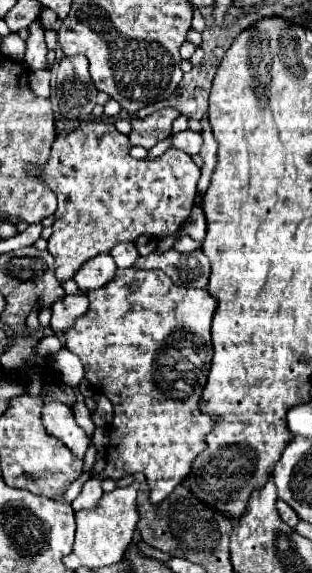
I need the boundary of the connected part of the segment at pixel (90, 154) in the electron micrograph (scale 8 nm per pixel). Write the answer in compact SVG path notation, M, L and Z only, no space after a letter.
M87 120L81 122L79 128L75 128L73 132L55 136L49 160L45 164L27 164L27 172L35 174L37 180L49 186L59 200L59 206L53 214L53 234L47 246L47 250L55 258L55 276L59 282L71 280L87 260L95 258L101 252L111 252L115 244L135 242L139 236L163 240L167 236L173 236L175 230L179 230L189 218L197 182L201 176L199 166L195 166L191 156L177 148L169 148L155 160L137 160L129 154L129 150L129 138L121 134L113 124L101 120Z

